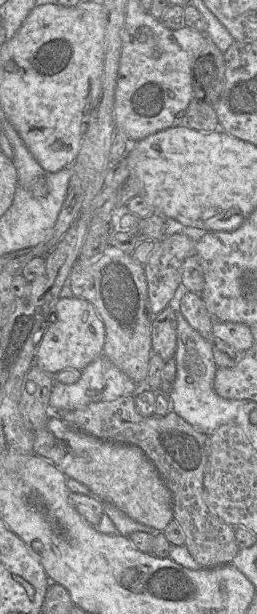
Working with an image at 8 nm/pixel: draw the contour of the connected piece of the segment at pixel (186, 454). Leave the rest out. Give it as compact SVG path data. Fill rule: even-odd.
M122 396L110 402L96 402L72 411L55 412L66 424L97 439L139 447L156 467L172 496L173 520L183 529L187 550L203 568L215 568L230 564L239 551L234 527L224 523L207 506L203 499L203 481L209 457L209 436L196 430L188 422L169 411L163 417L144 417L135 407L134 397Z

